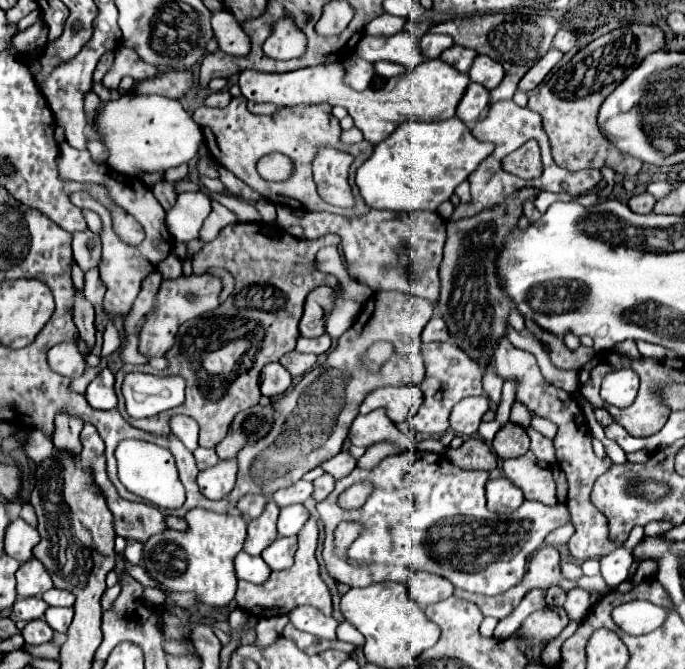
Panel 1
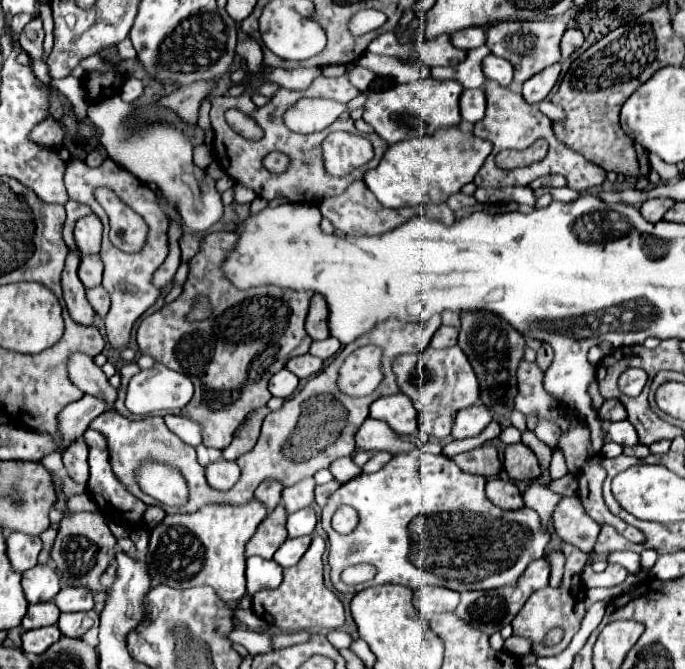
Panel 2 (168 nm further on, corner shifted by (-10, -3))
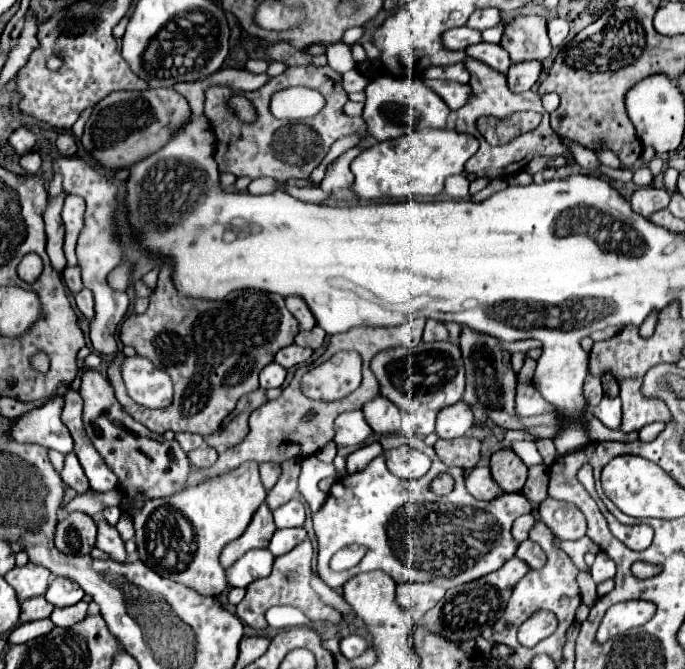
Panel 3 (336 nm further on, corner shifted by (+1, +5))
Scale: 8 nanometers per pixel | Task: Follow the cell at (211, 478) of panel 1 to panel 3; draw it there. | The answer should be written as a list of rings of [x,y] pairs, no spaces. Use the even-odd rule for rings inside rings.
[[[204,446],[204,448],[192,450],[192,452],[188,454],[188,458],[190,458],[190,462],[192,462],[194,466],[198,466],[198,468],[208,468],[208,466],[212,466],[212,464],[218,460],[218,452],[216,452],[214,448],[210,448],[210,446]]]

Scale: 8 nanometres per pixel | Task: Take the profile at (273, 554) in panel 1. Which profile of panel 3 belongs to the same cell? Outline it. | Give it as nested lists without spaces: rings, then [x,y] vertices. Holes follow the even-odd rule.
[[[288,528],[288,530],[276,530],[268,550],[274,556],[282,556],[286,552],[290,552],[296,544],[300,544],[306,538],[306,530],[304,528]]]

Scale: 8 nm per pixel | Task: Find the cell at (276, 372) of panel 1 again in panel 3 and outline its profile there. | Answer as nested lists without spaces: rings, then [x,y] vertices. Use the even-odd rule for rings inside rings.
[[[272,362],[260,372],[260,388],[264,388],[264,390],[280,388],[284,384],[284,378],[286,378],[286,370],[280,364]]]

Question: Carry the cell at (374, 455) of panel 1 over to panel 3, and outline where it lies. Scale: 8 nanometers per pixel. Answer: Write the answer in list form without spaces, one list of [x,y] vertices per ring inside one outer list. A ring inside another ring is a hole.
[[[378,442],[374,444],[366,444],[362,448],[358,448],[356,452],[352,452],[348,458],[346,458],[346,470],[348,474],[354,474],[354,472],[360,472],[368,466],[370,460],[374,460],[378,454],[382,452],[382,446]]]

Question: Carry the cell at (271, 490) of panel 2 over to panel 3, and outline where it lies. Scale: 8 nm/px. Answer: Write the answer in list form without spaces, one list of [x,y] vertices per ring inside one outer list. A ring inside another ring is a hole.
[[[266,462],[266,464],[260,464],[260,478],[262,478],[262,484],[266,490],[270,490],[276,480],[280,476],[280,466],[278,464],[272,464],[272,462]]]

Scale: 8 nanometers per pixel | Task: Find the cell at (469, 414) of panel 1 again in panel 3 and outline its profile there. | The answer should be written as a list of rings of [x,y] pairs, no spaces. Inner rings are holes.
[[[460,400],[460,404],[452,404],[444,408],[436,420],[438,438],[460,438],[474,426],[474,412]]]

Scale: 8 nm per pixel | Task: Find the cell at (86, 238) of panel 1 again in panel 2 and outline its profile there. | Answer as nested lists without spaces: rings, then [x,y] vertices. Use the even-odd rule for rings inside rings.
[[[97,254],[95,256],[87,256],[87,258],[81,260],[81,264],[79,264],[79,280],[83,282],[85,288],[95,288],[95,286],[101,284],[101,274],[103,274],[101,268],[103,266],[99,264],[99,256]]]

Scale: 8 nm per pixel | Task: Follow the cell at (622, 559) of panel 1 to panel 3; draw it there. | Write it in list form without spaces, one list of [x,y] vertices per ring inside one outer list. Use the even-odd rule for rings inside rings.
[[[600,552],[600,554],[596,554],[596,560],[594,560],[594,564],[592,564],[590,570],[592,570],[594,582],[600,584],[600,582],[604,582],[604,580],[608,580],[608,578],[614,578],[614,574],[616,574],[616,564],[614,564],[604,552]]]

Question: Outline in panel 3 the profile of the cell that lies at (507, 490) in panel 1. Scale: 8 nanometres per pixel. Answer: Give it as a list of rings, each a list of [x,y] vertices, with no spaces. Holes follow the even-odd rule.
[[[476,466],[470,470],[470,474],[466,474],[466,488],[478,500],[492,500],[504,494],[504,490],[498,488],[496,480],[492,480],[488,466]]]

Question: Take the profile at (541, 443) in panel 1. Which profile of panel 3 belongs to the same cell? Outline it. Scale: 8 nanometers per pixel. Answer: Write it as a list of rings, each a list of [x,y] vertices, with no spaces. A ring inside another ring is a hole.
[[[518,384],[516,392],[516,412],[518,414],[546,414],[552,412],[552,404],[548,404],[532,384]]]

